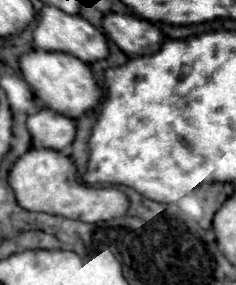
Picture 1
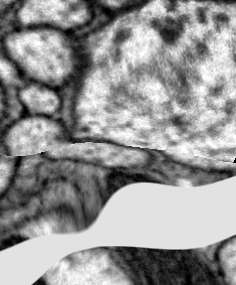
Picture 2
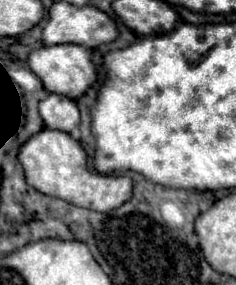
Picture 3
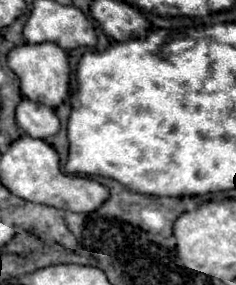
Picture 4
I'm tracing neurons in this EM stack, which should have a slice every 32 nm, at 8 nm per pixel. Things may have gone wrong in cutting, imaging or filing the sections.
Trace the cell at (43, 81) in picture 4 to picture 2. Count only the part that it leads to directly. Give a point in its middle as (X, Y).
(44, 55)

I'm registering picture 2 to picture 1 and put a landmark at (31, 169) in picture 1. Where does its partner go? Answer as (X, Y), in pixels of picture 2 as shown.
(26, 131)

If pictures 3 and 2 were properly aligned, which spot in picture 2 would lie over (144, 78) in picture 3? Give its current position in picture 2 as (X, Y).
(115, 59)

